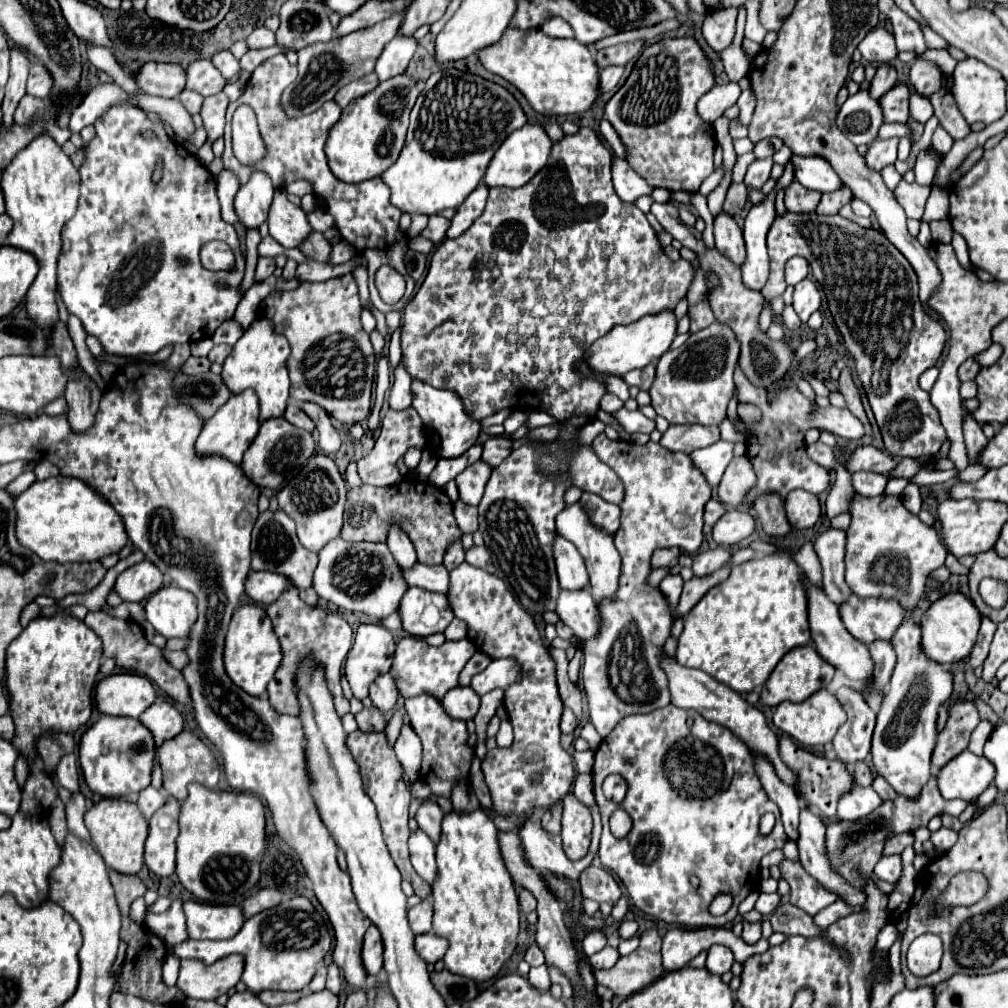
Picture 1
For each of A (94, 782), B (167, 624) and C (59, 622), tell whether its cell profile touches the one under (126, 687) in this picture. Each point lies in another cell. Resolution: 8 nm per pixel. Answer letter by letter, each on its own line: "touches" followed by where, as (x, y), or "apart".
A: touches (120, 716)
B: apart
C: touches (93, 690)

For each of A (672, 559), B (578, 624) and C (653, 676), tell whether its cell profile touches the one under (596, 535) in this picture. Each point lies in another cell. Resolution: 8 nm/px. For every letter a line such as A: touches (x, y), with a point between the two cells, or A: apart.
A: apart
B: touches (592, 596)
C: touches (621, 571)

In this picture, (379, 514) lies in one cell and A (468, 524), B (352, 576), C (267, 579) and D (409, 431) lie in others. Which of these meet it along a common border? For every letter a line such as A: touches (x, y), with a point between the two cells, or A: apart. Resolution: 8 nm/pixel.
A: touches (456, 521)
B: touches (361, 540)
C: apart
D: touches (383, 486)

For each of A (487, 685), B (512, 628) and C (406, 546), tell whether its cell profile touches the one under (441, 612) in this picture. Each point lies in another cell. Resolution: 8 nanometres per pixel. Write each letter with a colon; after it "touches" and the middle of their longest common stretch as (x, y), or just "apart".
A: apart
B: touches (450, 606)
C: apart

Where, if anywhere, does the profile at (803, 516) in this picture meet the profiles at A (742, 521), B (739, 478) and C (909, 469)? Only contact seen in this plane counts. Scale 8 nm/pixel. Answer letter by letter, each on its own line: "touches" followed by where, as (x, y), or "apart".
A: apart
B: apart
C: apart

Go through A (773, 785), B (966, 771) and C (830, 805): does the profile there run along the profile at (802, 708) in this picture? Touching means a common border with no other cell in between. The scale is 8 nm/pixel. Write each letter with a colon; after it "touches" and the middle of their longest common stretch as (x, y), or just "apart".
A: apart
B: apart
C: touches (795, 741)

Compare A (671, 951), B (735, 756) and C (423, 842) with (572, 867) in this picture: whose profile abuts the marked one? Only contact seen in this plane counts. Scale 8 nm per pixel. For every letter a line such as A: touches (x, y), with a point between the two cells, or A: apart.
A: apart
B: touches (602, 827)
C: apart

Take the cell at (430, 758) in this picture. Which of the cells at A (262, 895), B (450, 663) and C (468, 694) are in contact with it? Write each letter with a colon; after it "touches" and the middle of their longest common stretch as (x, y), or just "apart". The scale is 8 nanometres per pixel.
A: apart
B: touches (424, 693)
C: touches (450, 714)

